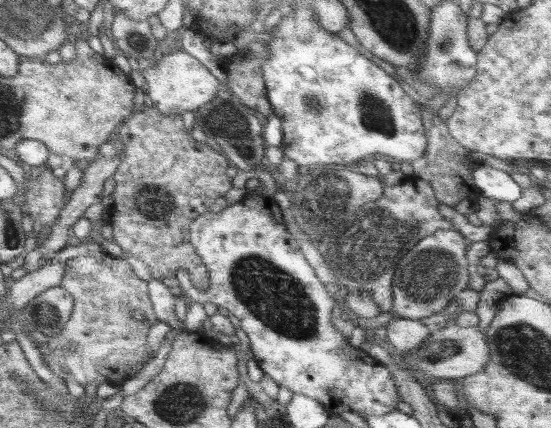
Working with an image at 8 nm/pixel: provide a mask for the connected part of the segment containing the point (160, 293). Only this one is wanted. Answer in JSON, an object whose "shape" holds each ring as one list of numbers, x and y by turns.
{"shape":[[159,279,148,281,147,283,148,295,151,299,153,310,157,321,168,323,171,329,185,329,183,322,181,322,174,312,174,304,177,299,177,291,174,291,162,284]]}

